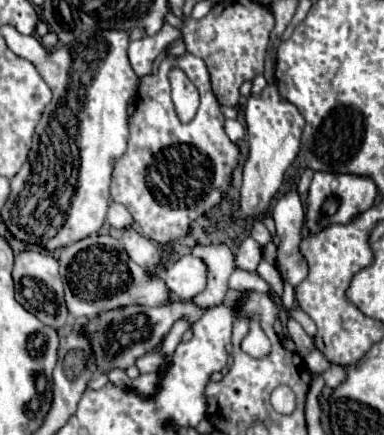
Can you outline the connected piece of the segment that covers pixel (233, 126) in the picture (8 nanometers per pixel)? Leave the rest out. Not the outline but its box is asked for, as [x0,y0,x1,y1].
[224,119,245,142]

